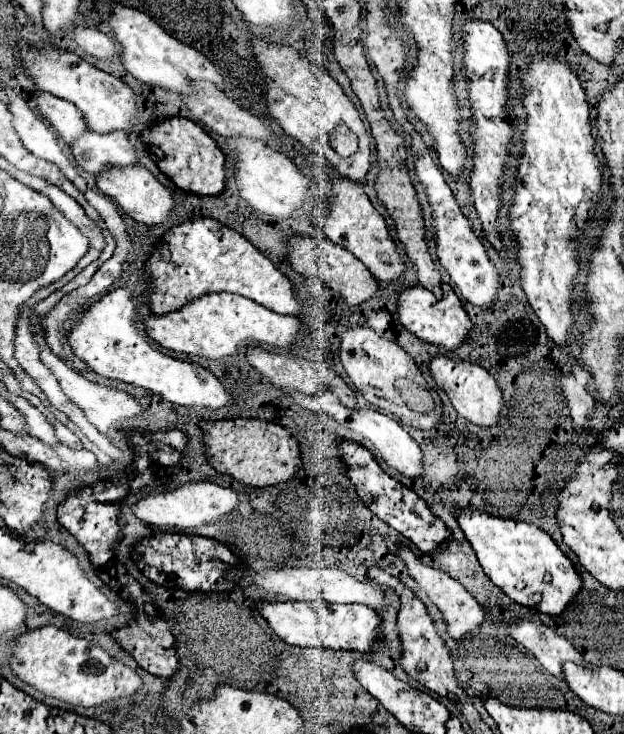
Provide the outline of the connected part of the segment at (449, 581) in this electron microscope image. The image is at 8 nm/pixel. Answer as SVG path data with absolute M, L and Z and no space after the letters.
M407 547L401 549L401 557L403 557L403 561L405 561L405 565L407 565L409 573L411 573L411 577L427 591L427 595L431 597L431 601L441 609L441 613L443 613L443 617L445 617L445 621L447 621L449 635L451 635L453 639L461 639L465 633L473 631L475 627L481 627L481 625L489 619L487 611L477 603L477 599L475 599L459 581L455 581L451 575L447 575L447 573L441 571L441 569L423 565L421 559L419 559L417 555L413 555L413 551L409 551Z

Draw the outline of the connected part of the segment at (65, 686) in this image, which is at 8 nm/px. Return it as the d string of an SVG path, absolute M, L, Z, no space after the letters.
M53 625L29 631L21 635L13 645L13 657L9 659L12 674L19 677L19 684L27 683L43 697L57 699L65 707L81 707L89 710L83 716L95 717L97 705L120 701L143 689L143 677L134 669L111 657L103 647L79 639Z

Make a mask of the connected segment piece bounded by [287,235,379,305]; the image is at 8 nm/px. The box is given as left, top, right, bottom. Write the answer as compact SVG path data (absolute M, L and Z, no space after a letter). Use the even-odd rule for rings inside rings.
M295 235L289 239L287 245L289 245L291 267L305 277L319 277L329 289L339 293L339 297L347 305L361 305L361 303L377 297L379 283L373 279L369 269L361 261L357 261L353 257L353 253L349 253L347 249L343 249L339 245L333 245L333 241L329 241L327 237L299 237L299 235Z

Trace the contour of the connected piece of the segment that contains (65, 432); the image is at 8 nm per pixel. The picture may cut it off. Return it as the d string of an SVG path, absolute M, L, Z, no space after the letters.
M47 417L47 421L49 421L51 425L55 425L55 435L57 435L57 439L59 439L63 445L67 445L67 447L71 447L71 449L81 449L81 447L83 447L83 443L81 443L63 423L59 423L55 417Z

